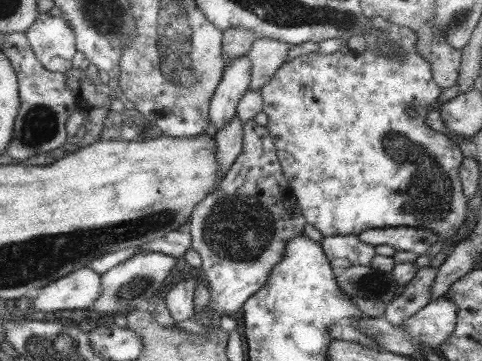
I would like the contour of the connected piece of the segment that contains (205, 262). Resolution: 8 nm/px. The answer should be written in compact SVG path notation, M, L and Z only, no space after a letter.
M253 119L246 121L242 127L242 147L239 155L214 190L193 208L187 223L190 229L190 248L200 255L199 271L204 274L205 286L210 293L206 311L199 311L199 315L194 312L191 319L203 327L218 328L221 316L241 309L249 297L264 287L273 266L284 256L286 244L292 237L303 234L305 224L304 214L300 212L292 188L280 168L275 143L268 129L259 126Z

